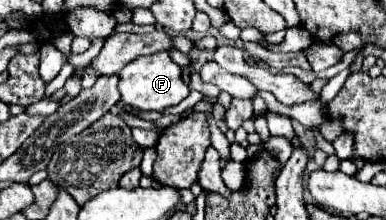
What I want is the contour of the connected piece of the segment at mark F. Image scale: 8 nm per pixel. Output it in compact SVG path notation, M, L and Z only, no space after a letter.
M168 52L144 56L132 60L128 66L122 70L122 80L120 80L120 94L122 100L138 110L164 110L168 106L180 104L188 96L190 88L182 80L182 68L170 58Z

